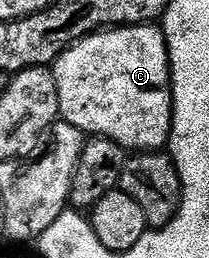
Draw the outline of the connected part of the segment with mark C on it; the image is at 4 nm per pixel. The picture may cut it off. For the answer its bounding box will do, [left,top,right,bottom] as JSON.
[51,23,172,151]

